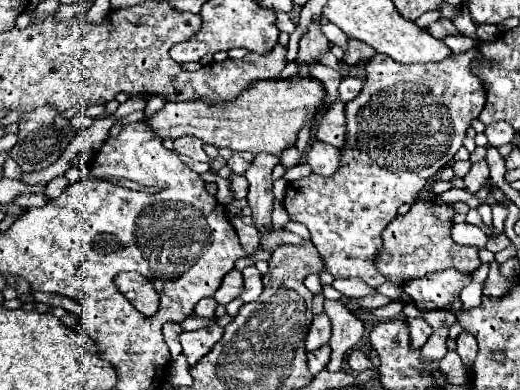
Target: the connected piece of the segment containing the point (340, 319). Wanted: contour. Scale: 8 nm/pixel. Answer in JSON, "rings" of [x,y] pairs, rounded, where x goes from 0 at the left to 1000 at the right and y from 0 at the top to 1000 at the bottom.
{"rings":[[[625,769],[625,805],[637,810],[637,826],[640,826],[640,862],[633,872],[640,903],[637,903],[637,928],[629,933],[629,949],[644,954],[644,949],[656,949],[663,908],[694,872],[702,851],[702,826],[648,769]]]}

